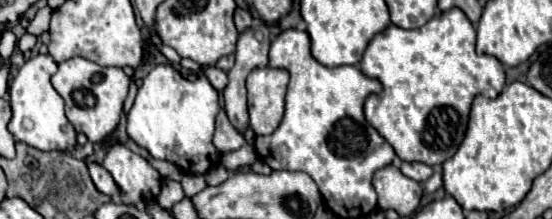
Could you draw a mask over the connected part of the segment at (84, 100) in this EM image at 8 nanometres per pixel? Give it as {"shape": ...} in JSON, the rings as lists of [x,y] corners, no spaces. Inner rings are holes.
{"shape":[[[75,56],[59,64],[59,70],[53,74],[51,82],[65,100],[65,114],[69,122],[77,132],[83,132],[89,142],[101,142],[115,132],[131,84],[129,76],[121,68],[99,66],[97,62]]]}

